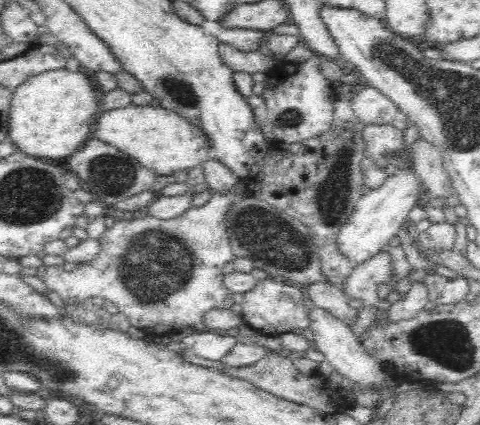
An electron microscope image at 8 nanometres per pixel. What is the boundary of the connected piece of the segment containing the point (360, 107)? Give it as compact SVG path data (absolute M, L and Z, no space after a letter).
M363 85L363 89L351 94L352 110L362 125L390 125L400 113L396 104L382 95L375 87Z

